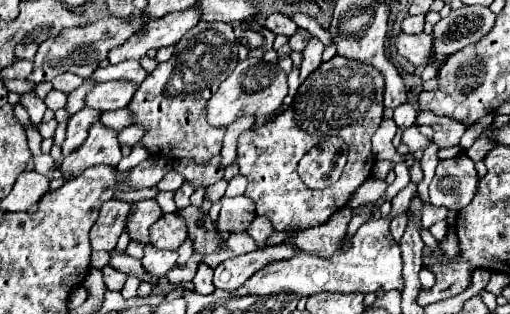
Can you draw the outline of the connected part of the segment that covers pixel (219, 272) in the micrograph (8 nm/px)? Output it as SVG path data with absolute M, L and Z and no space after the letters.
M280 244L280 246L272 246L272 248L254 250L244 256L236 256L232 260L222 262L214 270L214 286L220 290L236 290L250 276L254 276L258 270L262 270L262 266L268 266L270 262L292 258L294 254L298 254L296 244Z

